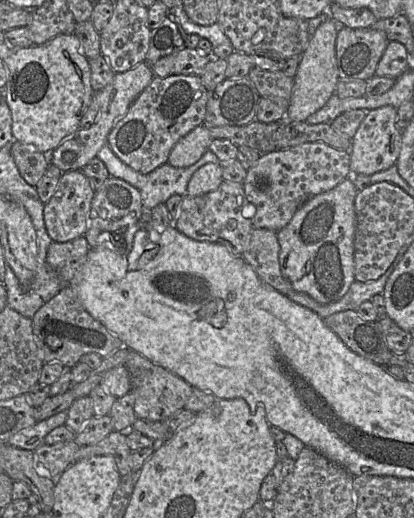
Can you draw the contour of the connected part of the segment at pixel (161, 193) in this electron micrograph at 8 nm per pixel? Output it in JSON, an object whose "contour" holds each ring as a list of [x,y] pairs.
{"contour":[[[108,144],[104,145],[97,156],[106,166],[110,176],[122,179],[140,191],[143,211],[141,221],[144,223],[150,223],[152,219],[151,210],[161,204],[165,203],[172,195],[180,195],[184,197],[187,195],[187,185],[192,175],[202,166],[207,163],[219,163],[217,156],[209,149],[206,153],[193,165],[186,168],[176,168],[171,166],[168,162],[161,165],[154,171],[148,174],[141,174],[131,167],[123,163],[112,151]]]}

